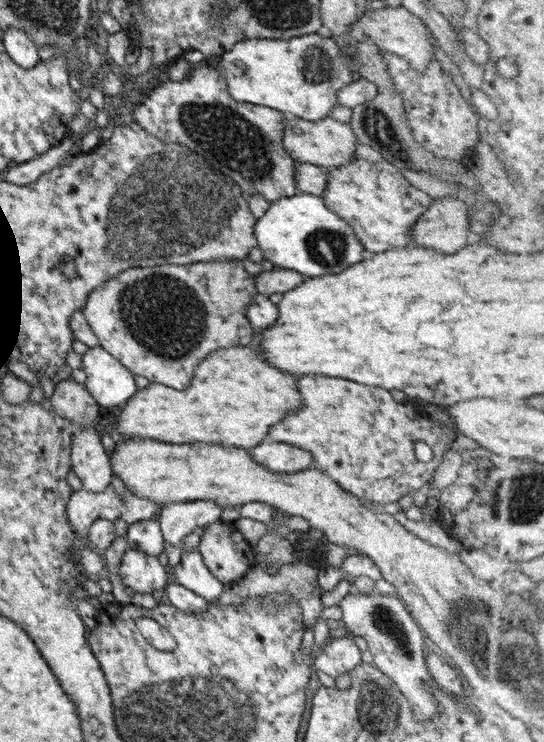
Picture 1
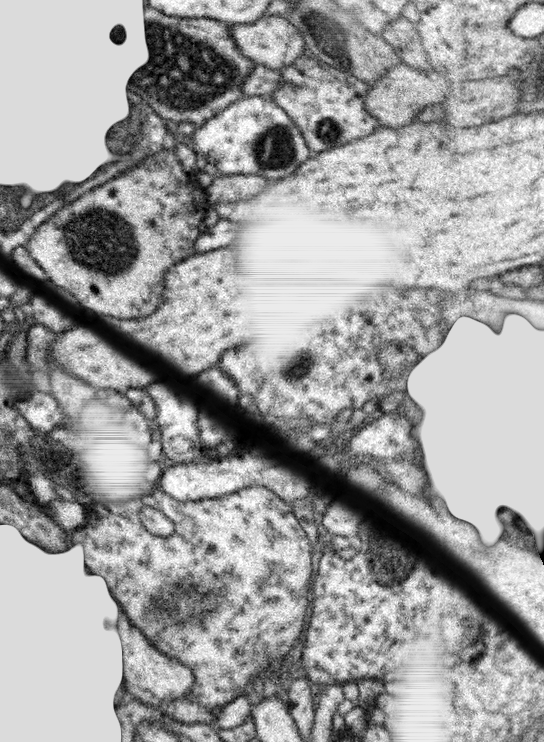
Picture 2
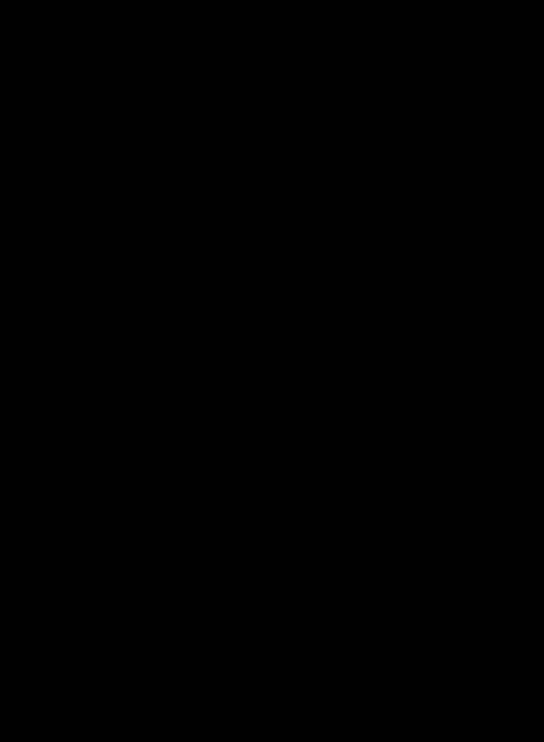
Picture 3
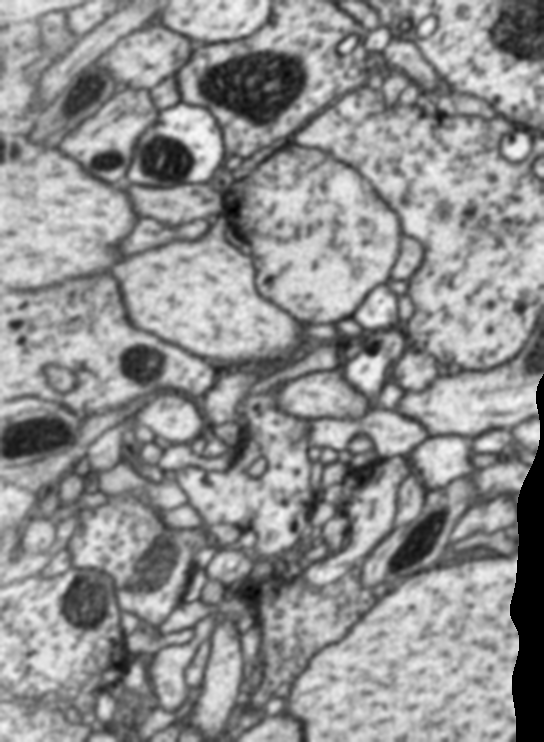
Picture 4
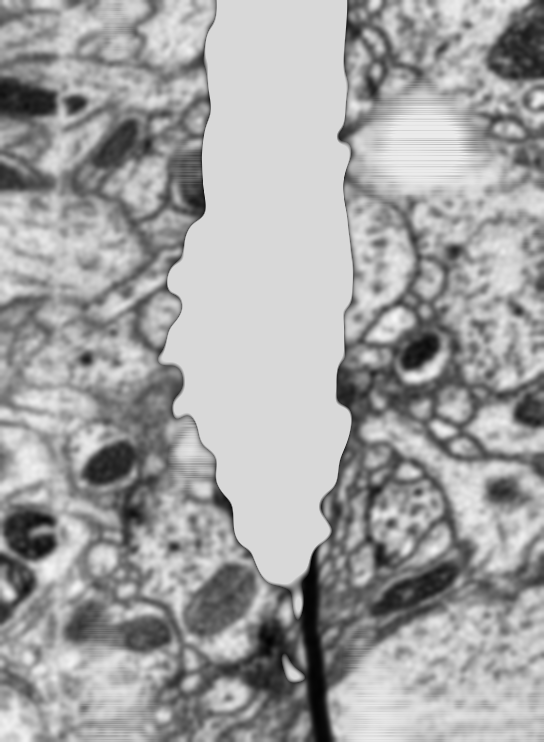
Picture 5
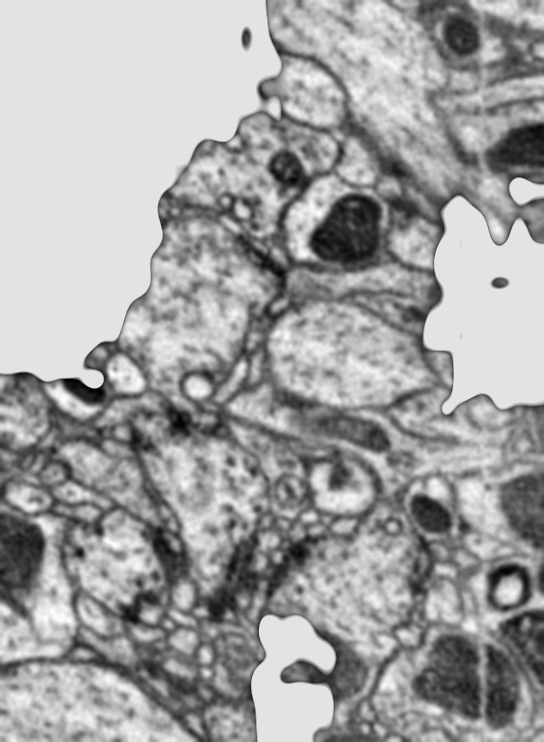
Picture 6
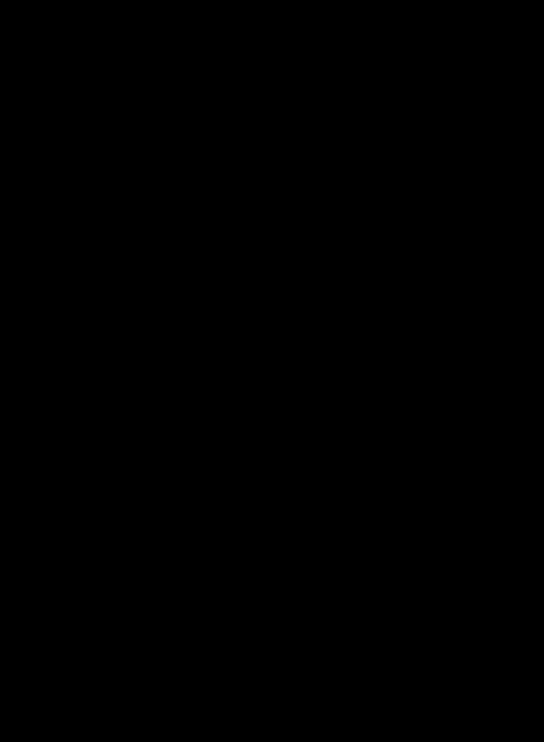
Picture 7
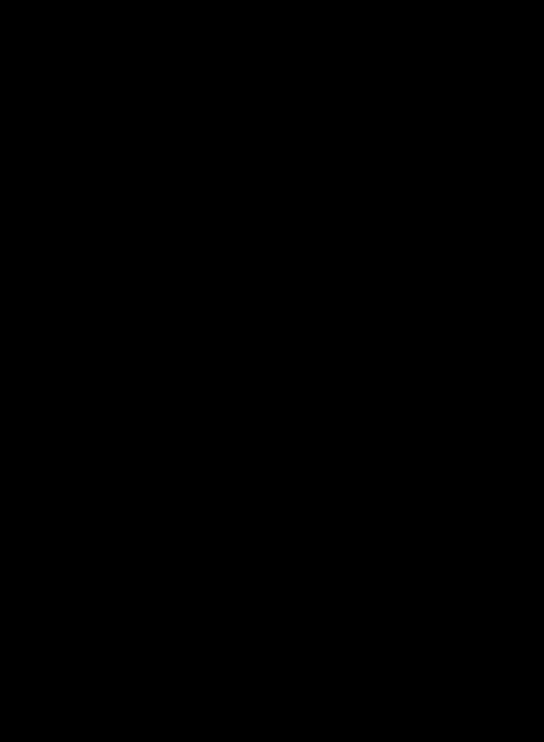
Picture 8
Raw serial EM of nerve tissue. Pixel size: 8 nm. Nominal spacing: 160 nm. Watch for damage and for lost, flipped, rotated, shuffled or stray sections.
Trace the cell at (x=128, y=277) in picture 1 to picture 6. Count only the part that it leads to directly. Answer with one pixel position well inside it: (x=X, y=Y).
(x=181, y=306)

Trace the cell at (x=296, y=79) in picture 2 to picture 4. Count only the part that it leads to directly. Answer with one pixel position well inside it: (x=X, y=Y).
(x=104, y=145)

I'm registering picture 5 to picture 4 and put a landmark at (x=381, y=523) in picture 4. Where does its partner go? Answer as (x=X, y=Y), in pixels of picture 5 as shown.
(x=415, y=544)

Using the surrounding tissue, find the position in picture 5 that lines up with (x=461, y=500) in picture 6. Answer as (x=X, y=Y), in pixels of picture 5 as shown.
(x=81, y=450)

